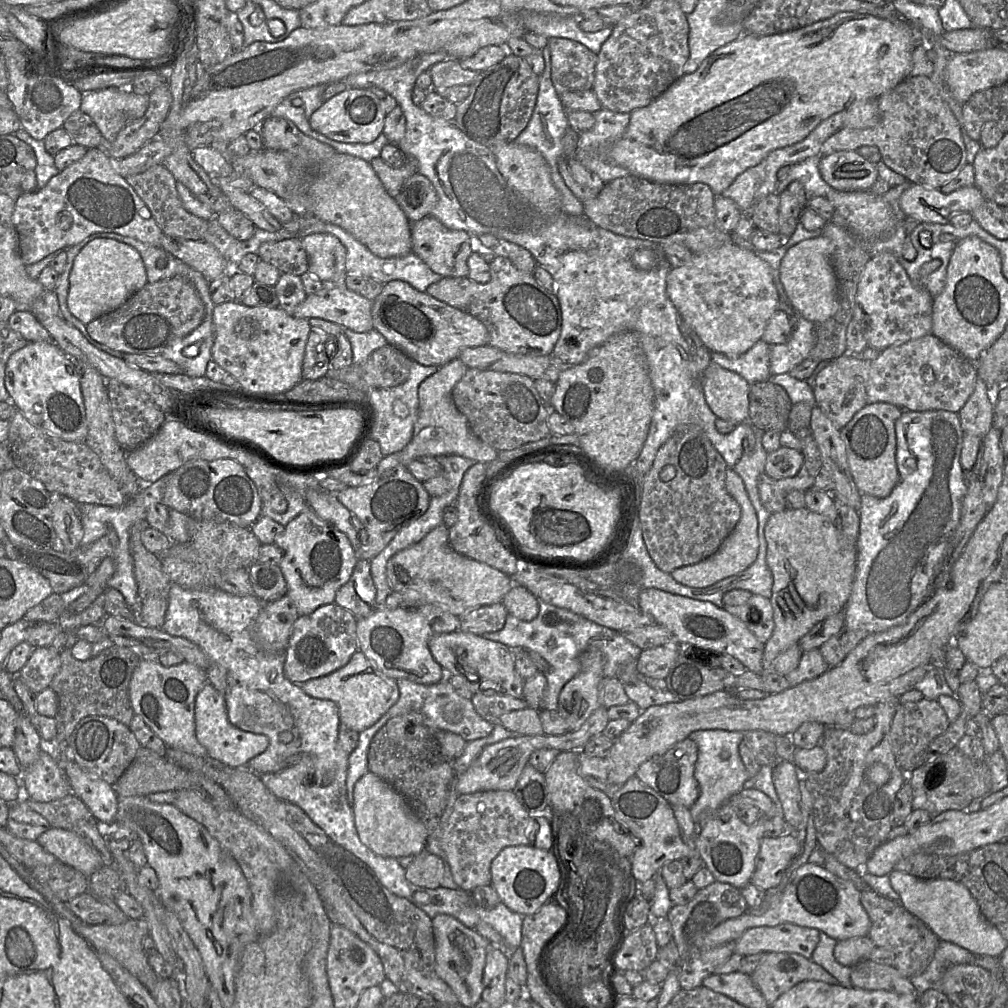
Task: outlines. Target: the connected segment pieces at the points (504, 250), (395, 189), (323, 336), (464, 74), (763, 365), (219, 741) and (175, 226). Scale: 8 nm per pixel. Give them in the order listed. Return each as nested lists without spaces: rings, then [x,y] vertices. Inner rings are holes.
[[[492,234],[477,236],[476,244],[477,247],[486,247],[492,250],[496,256],[508,258],[519,270],[534,273],[537,262],[527,249],[507,240],[497,238]]]
[[[406,156],[404,164],[398,168],[388,165],[380,157],[372,159],[370,164],[392,198],[399,194],[402,184],[418,172],[417,161],[409,156]]]
[[[311,331],[302,366],[304,380],[324,377],[331,369],[331,360],[337,353],[337,337],[324,331]]]
[[[446,59],[434,64],[429,72],[432,78],[432,88],[440,89],[456,85],[471,85],[480,72],[466,69],[456,59]]]
[[[759,340],[746,353],[730,358],[718,352],[711,353],[712,363],[734,372],[746,380],[749,385],[768,380],[770,345]]]
[[[210,683],[203,687],[197,697],[195,725],[197,740],[206,749],[207,757],[229,767],[246,767],[251,759],[269,746],[267,736],[241,730],[229,721],[225,698]]]
[[[154,165],[143,173],[130,175],[125,179],[144,201],[165,235],[174,239],[204,241],[208,220],[199,218],[184,208],[177,191],[177,180],[164,165]]]

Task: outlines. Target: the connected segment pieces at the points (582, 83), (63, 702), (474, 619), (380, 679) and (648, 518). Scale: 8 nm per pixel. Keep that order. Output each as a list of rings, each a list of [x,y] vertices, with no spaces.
[[[549,38],[551,79],[559,95],[593,89],[598,54],[568,38]]]
[[[116,645],[86,661],[74,658],[71,652],[67,647],[61,652],[61,667],[50,685],[59,700],[55,716],[57,740],[68,742],[80,721],[90,716],[113,718],[130,727],[135,713],[129,687],[135,669],[144,659],[143,655],[129,647]]]
[[[502,602],[474,608],[459,616],[459,630],[482,636],[501,630],[508,611]]]
[[[357,650],[342,668],[300,686],[313,698],[335,702],[339,708],[340,723],[359,733],[375,724],[399,699],[396,679],[384,674],[360,650]]]
[[[697,424],[679,426],[657,452],[640,488],[639,520],[647,550],[656,566],[671,574],[676,568],[691,565],[714,554],[730,535],[741,517],[736,500],[727,492],[728,465]]]

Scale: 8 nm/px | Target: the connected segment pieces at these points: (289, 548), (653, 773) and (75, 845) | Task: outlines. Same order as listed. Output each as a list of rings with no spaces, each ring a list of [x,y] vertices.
[[[309,506],[285,526],[274,544],[282,552],[280,568],[287,582],[287,594],[300,616],[334,603],[337,591],[349,581],[359,560],[348,537],[319,518]]]
[[[687,737],[683,741],[672,746],[666,752],[655,755],[643,762],[635,776],[644,784],[658,792],[671,805],[681,805],[691,808],[700,795],[699,783],[694,776],[697,757],[697,744]]]
[[[50,827],[36,842],[58,861],[74,867],[87,877],[104,865],[99,852],[69,830]]]

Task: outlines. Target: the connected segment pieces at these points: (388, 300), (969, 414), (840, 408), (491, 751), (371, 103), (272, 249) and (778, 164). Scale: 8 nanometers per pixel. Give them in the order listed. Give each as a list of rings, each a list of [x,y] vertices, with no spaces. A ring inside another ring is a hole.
[[[405,281],[385,283],[381,293],[372,301],[371,315],[374,329],[386,338],[388,344],[425,366],[443,366],[457,359],[463,349],[489,343],[488,330],[481,321],[416,290]]]
[[[978,377],[973,393],[957,413],[964,433],[983,438],[993,426],[993,405],[986,385]]]
[[[843,355],[830,360],[816,376],[813,389],[817,406],[841,430],[854,415],[867,405],[866,385],[869,378],[870,362],[860,357]]]
[[[603,706],[598,707],[580,728],[561,735],[547,735],[545,733],[541,735],[520,735],[484,747],[468,769],[457,778],[457,792],[462,795],[488,790],[513,791],[533,752],[542,748],[559,751],[581,751],[591,737],[602,733],[607,726],[610,721],[607,709]]]
[[[348,87],[326,100],[309,118],[315,131],[329,139],[345,143],[371,143],[383,132],[386,113],[373,92],[377,89]]]
[[[300,237],[265,242],[256,254],[261,261],[270,263],[281,273],[301,276],[308,272],[308,256]]]
[[[845,110],[840,111],[829,118],[823,120],[807,137],[803,140],[771,151],[758,165],[753,166],[741,173],[733,181],[733,183],[722,193],[724,197],[733,200],[737,206],[741,209],[741,212],[745,212],[750,208],[757,200],[769,195],[777,193],[780,179],[778,177],[778,171],[782,167],[790,166],[802,162],[803,160],[818,156],[822,154],[820,150],[824,142],[834,135],[840,128],[843,127],[847,112]]]

